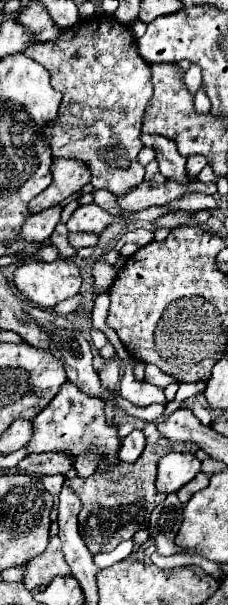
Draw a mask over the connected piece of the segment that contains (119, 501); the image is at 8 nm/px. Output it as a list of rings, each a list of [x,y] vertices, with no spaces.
[[[146,423],[144,435],[146,435],[146,449],[136,463],[118,463],[114,471],[96,471],[88,479],[80,479],[80,477],[66,479],[66,485],[82,501],[82,509],[78,513],[78,527],[80,527],[80,537],[84,539],[90,553],[108,553],[116,549],[122,541],[130,539],[136,531],[146,529],[150,521],[150,513],[162,499],[166,499],[166,495],[158,493],[154,487],[158,459],[170,451],[196,453],[198,449],[194,447],[194,443],[168,441],[166,437],[162,437],[162,433],[154,423]]]

